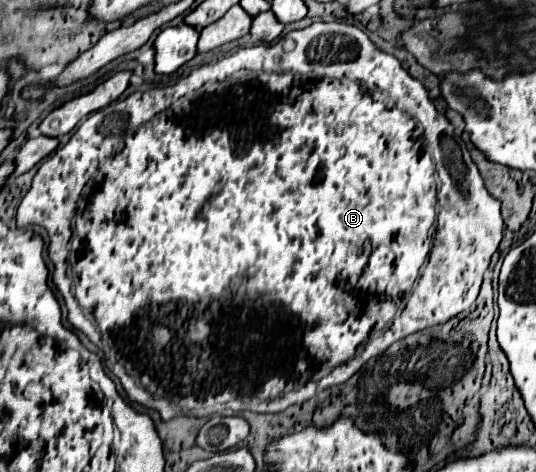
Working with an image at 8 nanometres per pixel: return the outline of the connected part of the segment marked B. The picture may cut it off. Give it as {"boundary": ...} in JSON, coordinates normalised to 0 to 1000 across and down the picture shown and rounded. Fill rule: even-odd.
{"boundary":[[[588,47],[588,51],[580,51],[580,55],[565,59],[565,64],[535,68],[513,93],[479,93],[479,97],[450,102],[446,110],[438,110],[438,114],[420,123],[420,144],[412,144],[412,127],[409,127],[405,136],[386,136],[386,140],[375,140],[375,144],[360,148],[353,161],[338,165],[334,174],[321,182],[293,180],[274,193],[254,193],[248,199],[241,199],[233,212],[211,216],[211,220],[174,237],[170,246],[162,246],[162,254],[144,271],[144,280],[132,288],[132,297],[118,314],[103,318],[99,331],[91,331],[91,335],[84,335],[76,343],[76,352],[73,352],[65,377],[62,377],[58,403],[43,415],[43,424],[35,432],[35,445],[32,445],[32,479],[50,479],[50,475],[84,479],[88,492],[91,492],[91,504],[95,504],[91,542],[95,542],[95,555],[103,559],[99,597],[110,610],[110,619],[118,623],[118,636],[121,636],[121,648],[125,648],[125,661],[129,661],[125,678],[140,695],[155,699],[162,708],[162,716],[170,725],[177,725],[181,737],[192,742],[196,763],[200,763],[200,780],[226,805],[237,839],[244,847],[256,847],[259,856],[267,856],[274,864],[289,864],[300,877],[304,890],[319,890],[326,881],[401,881],[401,877],[450,873],[450,869],[528,873],[547,856],[565,856],[565,852],[580,847],[584,839],[591,839],[606,822],[618,822],[625,814],[640,814],[685,763],[692,763],[696,754],[707,754],[711,746],[718,746],[733,725],[741,725],[741,720],[748,720],[748,716],[756,716],[756,712],[763,712],[771,703],[782,703],[789,695],[800,695],[800,691],[812,691],[812,686],[826,686],[838,674],[853,669],[856,661],[871,657],[886,640],[886,631],[894,623],[894,610],[897,610],[897,597],[901,597],[901,576],[909,572],[909,564],[916,555],[916,542],[924,538],[924,530],[927,530],[927,521],[931,521],[931,513],[938,504],[935,500],[935,492],[938,492],[935,428],[927,419],[920,419],[909,407],[909,398],[901,394],[901,377],[897,377],[886,343],[879,339],[871,305],[849,284],[845,263],[834,254],[834,246],[815,237],[815,229],[804,216],[793,182],[782,169],[767,165],[763,153],[748,140],[748,131],[737,119],[729,119],[722,110],[711,110],[685,81],[681,68],[674,68],[662,55],[636,51],[636,47],[614,47],[614,51],[610,47]],[[140,441],[144,441],[144,453],[140,453],[140,479],[136,479],[136,500],[132,500],[129,475],[132,475]],[[129,500],[132,500],[132,538],[129,538],[129,589],[125,589],[125,513],[129,513]],[[297,695],[312,695],[319,716],[297,716]],[[513,797],[535,809],[532,814],[535,831],[491,831],[494,814]]]}

